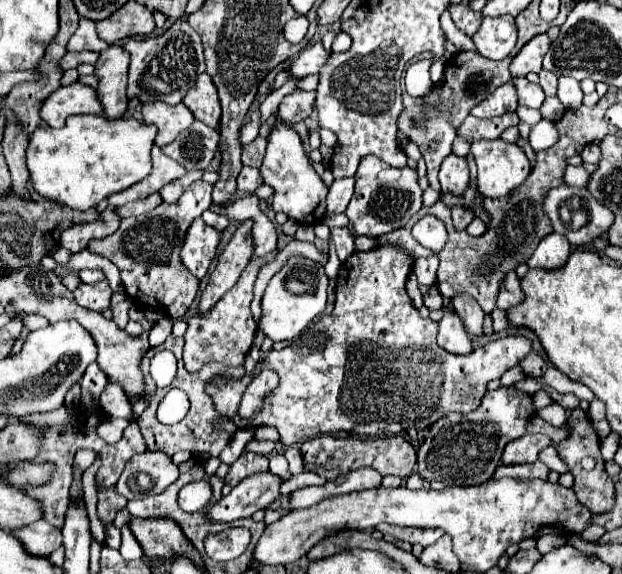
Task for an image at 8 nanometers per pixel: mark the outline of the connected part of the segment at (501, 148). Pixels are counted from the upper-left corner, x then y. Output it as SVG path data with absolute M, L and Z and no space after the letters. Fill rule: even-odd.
M477 140L471 146L477 162L477 190L487 198L501 198L521 186L531 164L517 144L503 140Z

